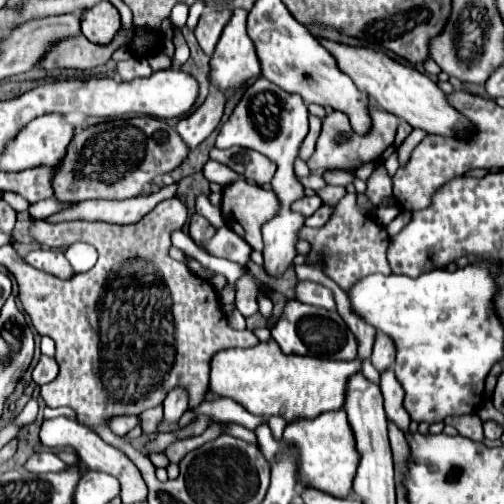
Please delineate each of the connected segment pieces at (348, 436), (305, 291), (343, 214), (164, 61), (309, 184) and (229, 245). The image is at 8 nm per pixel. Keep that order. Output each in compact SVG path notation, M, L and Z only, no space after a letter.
M328 411L318 415L316 419L298 419L284 429L282 441L272 437L272 431L266 423L256 427L256 437L264 457L272 463L278 453L288 447L296 445L300 451L300 483L306 487L316 487L324 493L336 497L352 497L352 479L356 477L356 467L360 463L360 453L356 451L356 441L352 435L352 427L348 427L348 419L344 411Z
M300 281L298 287L296 287L296 295L302 303L324 307L324 309L336 309L334 295L324 285L318 285L318 283L312 283L312 281Z
M346 193L338 201L330 221L324 227L314 229L314 227L304 225L300 229L300 239L308 241L312 247L310 253L306 255L306 263L308 265L320 263L322 271L330 279L334 279L344 291L366 275L372 275L372 273L390 275L392 273L388 267L388 261L386 261L386 249L390 243L388 231L386 231L386 227L378 225L370 215L362 213L356 193Z
M160 51L160 55L150 55L148 57L148 63L150 63L150 67L154 69L154 71L158 71L158 69L168 69L170 65L172 65L172 61Z
M308 175L308 177L298 177L298 181L300 181L300 185L302 185L306 189L322 189L326 183L324 183L324 179L320 177L320 175Z
M228 225L220 227L218 233L206 243L204 251L208 255L216 255L216 257L224 257L230 261L236 261L240 265L246 265L252 253L252 247L240 237L236 235Z

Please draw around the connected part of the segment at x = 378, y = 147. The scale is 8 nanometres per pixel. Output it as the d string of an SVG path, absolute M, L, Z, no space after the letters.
M368 105L370 109L370 119L372 119L372 127L368 131L368 135L356 135L356 131L352 131L352 125L348 121L348 115L344 115L342 111L328 111L326 117L322 119L322 133L318 137L316 143L316 151L312 153L312 157L306 161L306 165L310 167L310 171L314 169L358 169L362 163L374 161L380 157L380 153L394 143L394 135L398 129L398 117L394 117L392 113Z

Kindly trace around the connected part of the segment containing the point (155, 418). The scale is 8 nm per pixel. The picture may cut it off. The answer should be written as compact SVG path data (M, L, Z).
M162 405L144 411L140 415L140 419L142 419L142 431L144 431L144 435L146 433L156 433L156 425L162 421Z

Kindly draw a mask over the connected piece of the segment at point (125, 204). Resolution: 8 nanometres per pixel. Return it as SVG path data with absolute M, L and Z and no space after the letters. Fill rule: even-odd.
M177 184L162 187L158 193L138 195L128 201L80 201L78 205L70 207L68 211L61 211L45 219L49 223L70 221L70 219L88 219L88 221L114 221L114 223L134 223L146 211L150 211L162 199L174 197Z

